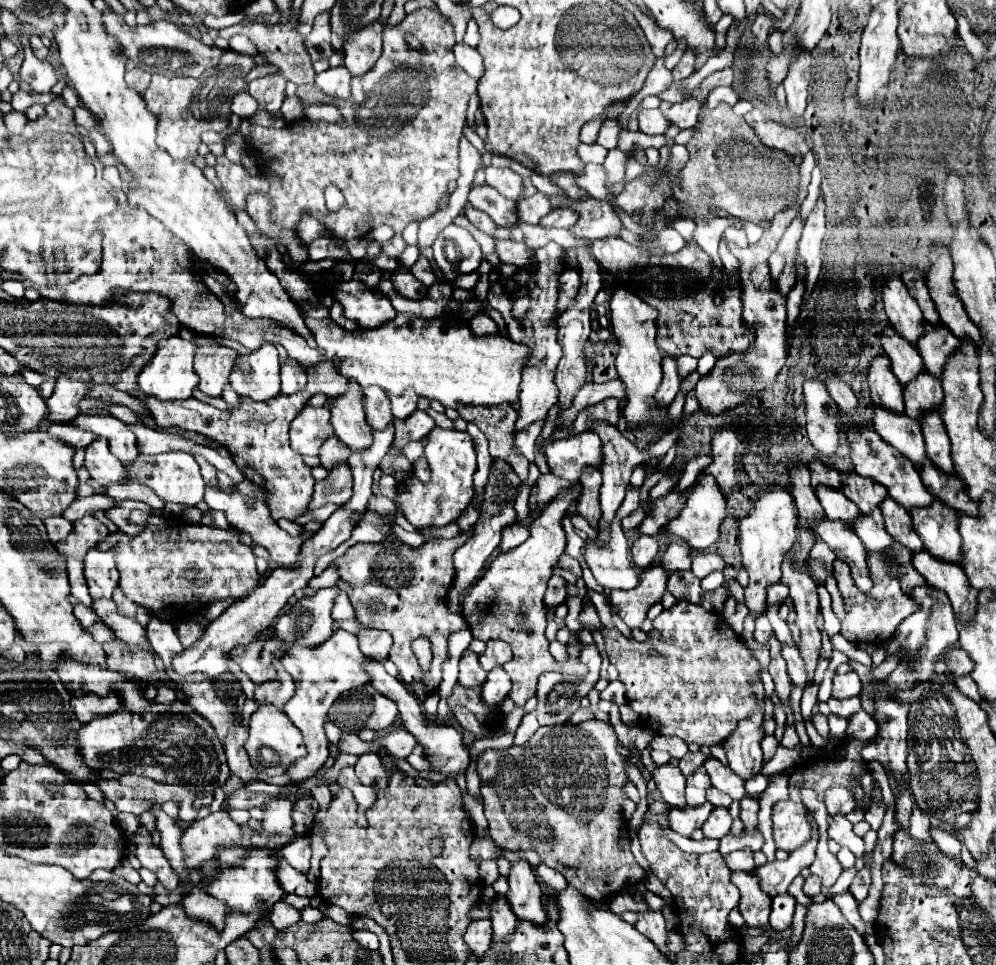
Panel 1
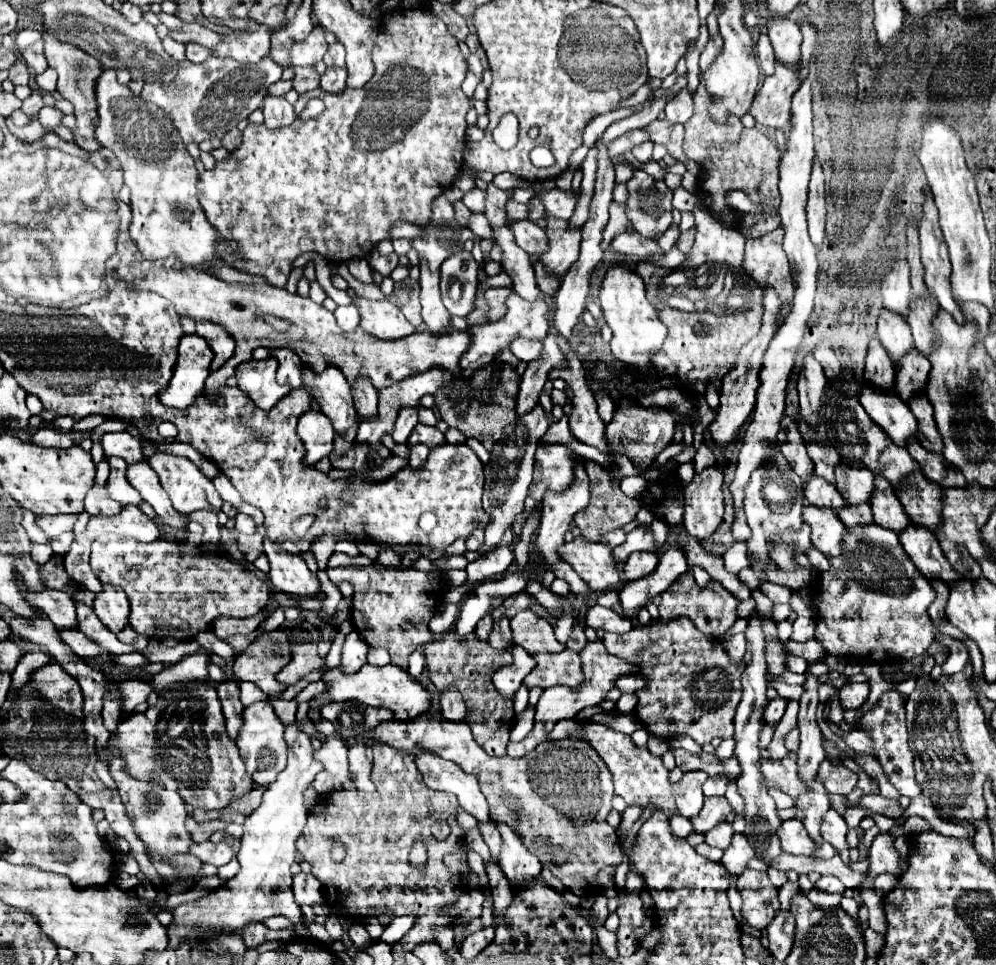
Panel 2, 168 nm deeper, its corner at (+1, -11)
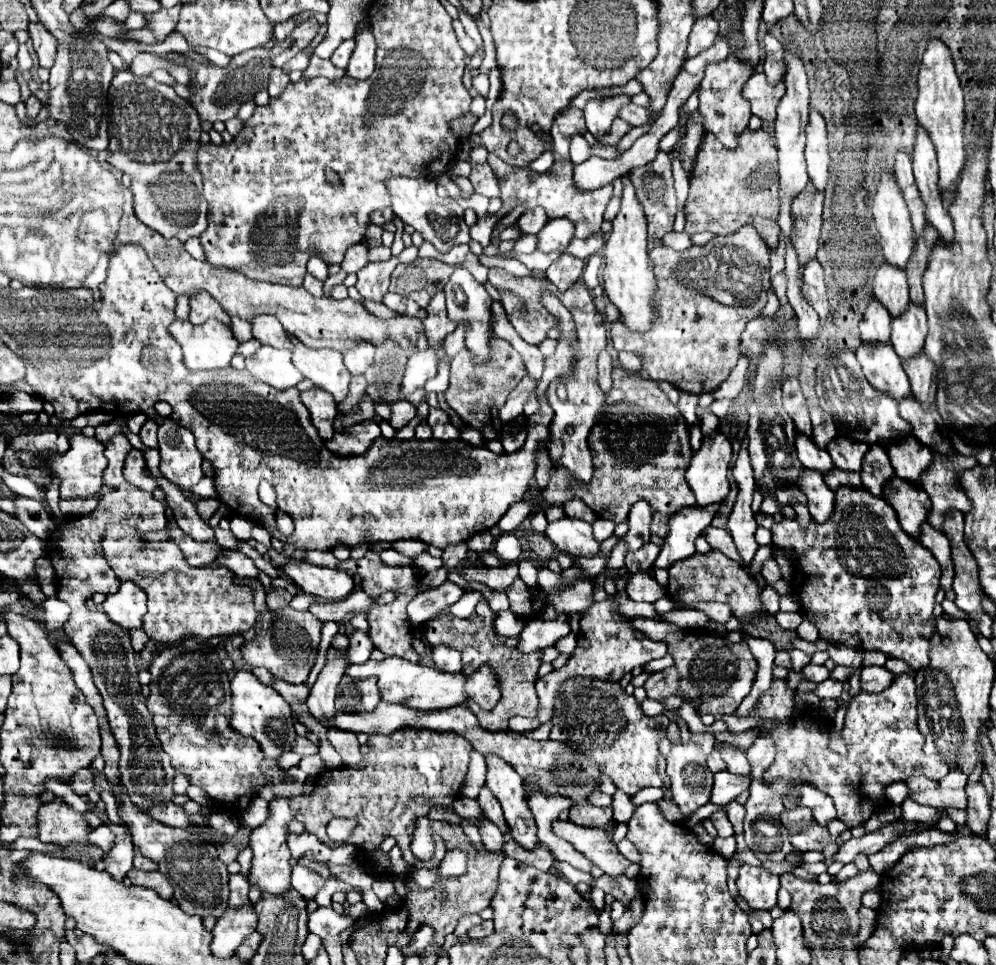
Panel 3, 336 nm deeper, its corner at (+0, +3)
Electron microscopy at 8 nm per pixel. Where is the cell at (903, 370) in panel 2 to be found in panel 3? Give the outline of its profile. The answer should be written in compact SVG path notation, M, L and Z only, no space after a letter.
M910 304L904 316L892 320L890 342L896 354L900 356L900 360L908 360L922 352L926 334L928 334L928 322L926 322L924 308L916 308L914 304Z

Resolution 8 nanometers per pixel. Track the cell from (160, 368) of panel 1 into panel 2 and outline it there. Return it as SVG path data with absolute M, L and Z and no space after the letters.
M183 334L179 342L179 360L169 388L161 394L161 402L181 410L191 406L211 372L211 358L213 354L205 338L197 334Z

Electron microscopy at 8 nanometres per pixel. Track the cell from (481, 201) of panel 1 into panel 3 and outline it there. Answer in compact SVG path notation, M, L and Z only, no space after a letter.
M552 218L544 224L544 228L536 234L540 252L562 252L572 240L572 222L564 218Z

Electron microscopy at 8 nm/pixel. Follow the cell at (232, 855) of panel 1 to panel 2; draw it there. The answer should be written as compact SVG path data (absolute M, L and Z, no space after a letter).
M209 840L205 844L201 844L201 846L193 842L191 844L191 854L201 856L203 862L209 862L209 864L215 864L215 866L223 866L223 864L227 864L233 858L233 850L231 850L231 846L227 842L211 844Z

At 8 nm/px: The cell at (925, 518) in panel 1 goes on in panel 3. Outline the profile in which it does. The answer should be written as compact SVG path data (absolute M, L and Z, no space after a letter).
M912 436L912 440L904 440L904 444L896 444L896 448L888 448L890 462L896 470L896 476L920 486L920 476L932 464L932 452Z

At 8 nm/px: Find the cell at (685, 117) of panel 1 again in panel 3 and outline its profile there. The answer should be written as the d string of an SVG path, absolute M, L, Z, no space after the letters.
M628 104L628 106L624 106L624 108L620 110L620 118L626 120L628 124L632 124L632 126L650 124L650 122L654 122L658 116L660 116L660 112L652 112L652 110L648 110L648 108L640 108L640 106L636 106L636 104Z

